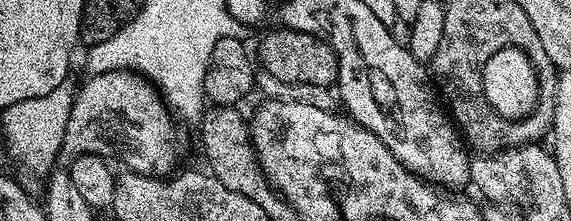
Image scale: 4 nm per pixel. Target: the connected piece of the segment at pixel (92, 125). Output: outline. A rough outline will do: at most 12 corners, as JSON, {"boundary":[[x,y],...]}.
{"boundary":[[131,70],[92,74],[64,133],[72,156],[126,136],[124,117],[160,100]]}

